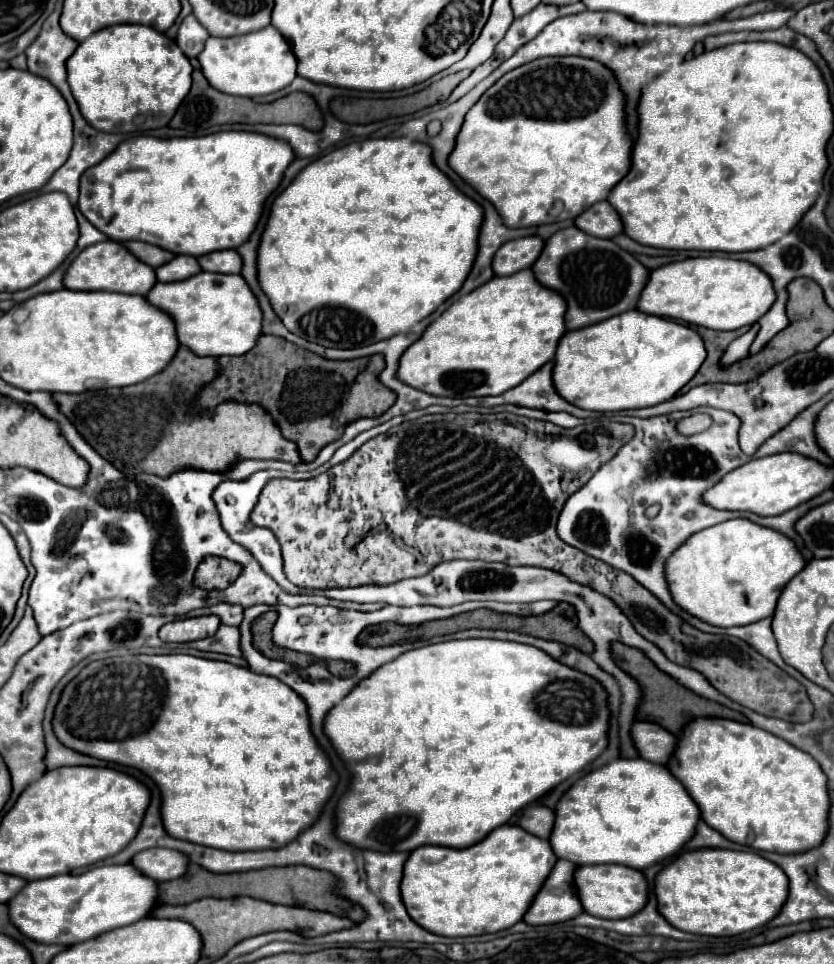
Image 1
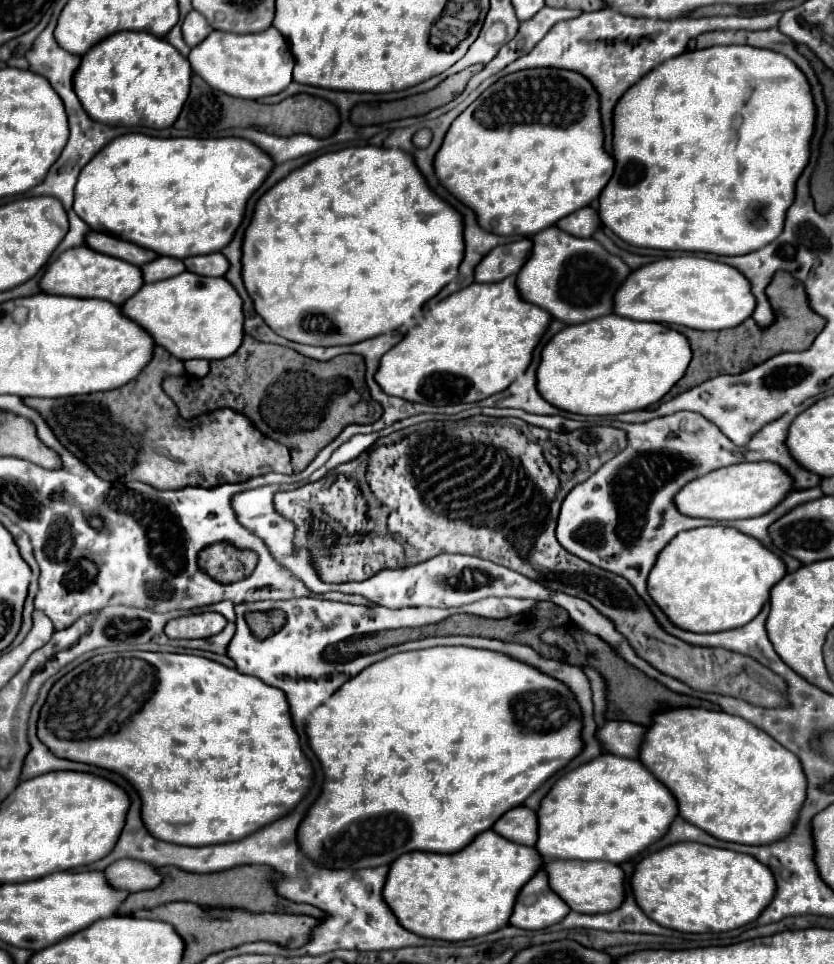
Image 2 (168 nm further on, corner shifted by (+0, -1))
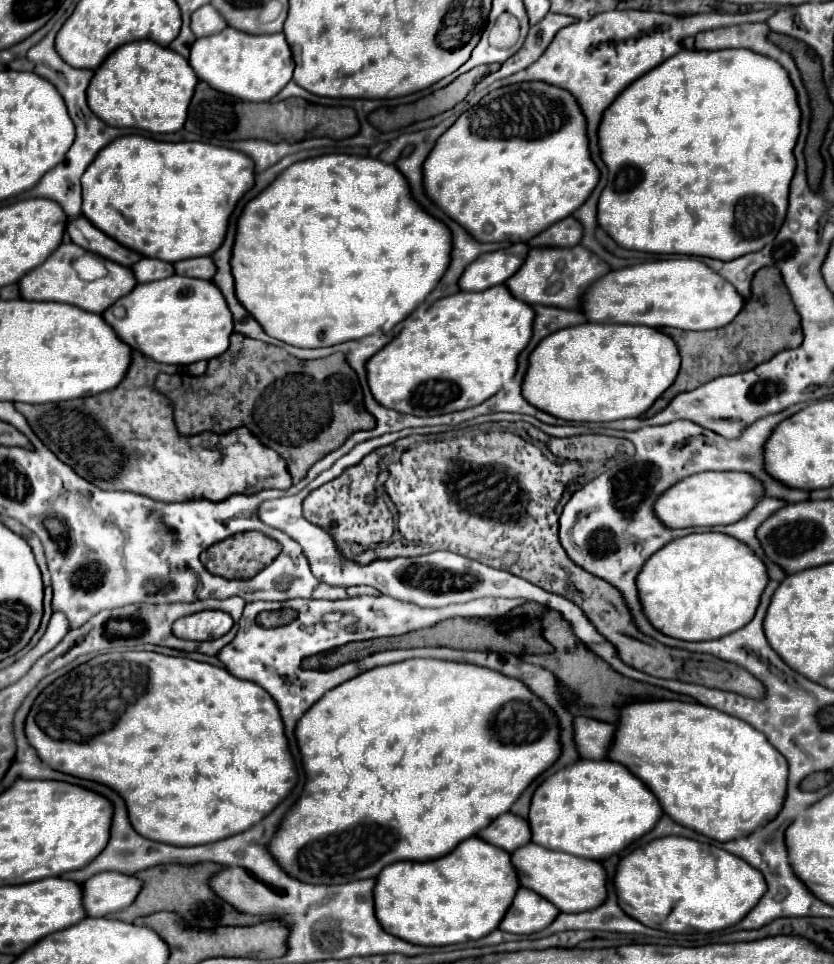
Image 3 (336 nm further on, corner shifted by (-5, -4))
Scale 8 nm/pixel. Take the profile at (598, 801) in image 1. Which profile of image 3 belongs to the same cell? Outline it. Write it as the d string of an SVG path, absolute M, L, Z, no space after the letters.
M578 760L576 764L558 770L538 786L532 796L528 822L532 828L532 842L548 850L558 850L588 860L606 860L648 834L662 816L664 810L654 792L650 792L650 788L624 764L614 760Z

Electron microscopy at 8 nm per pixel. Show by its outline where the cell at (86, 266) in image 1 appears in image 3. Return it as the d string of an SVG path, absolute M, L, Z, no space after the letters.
M62 244L44 264L40 264L40 268L34 268L24 280L20 280L20 294L26 300L54 300L54 302L66 302L66 304L74 304L80 306L84 310L102 314L104 310L108 310L116 300L120 300L120 296L126 296L128 292L132 292L132 288L138 284L136 276L130 268L116 264L112 260L104 260L104 266L108 270L108 274L104 278L86 282L78 276L78 272L74 270L74 260L84 256L86 250L82 250L76 244Z

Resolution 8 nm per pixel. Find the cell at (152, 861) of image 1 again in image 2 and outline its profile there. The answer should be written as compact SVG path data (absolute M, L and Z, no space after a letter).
M131 859L115 861L103 873L111 887L127 893L155 889L161 883L161 875L155 871L155 867Z

